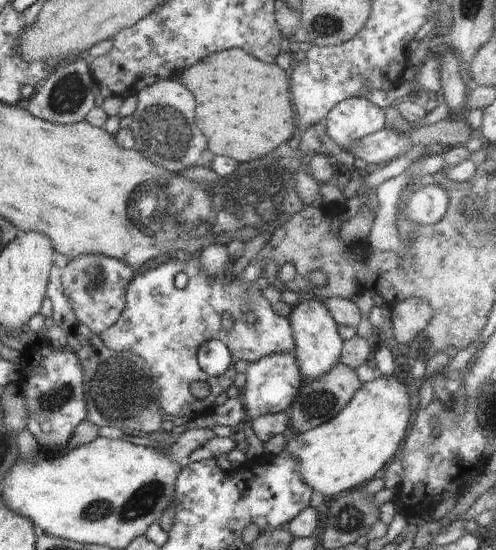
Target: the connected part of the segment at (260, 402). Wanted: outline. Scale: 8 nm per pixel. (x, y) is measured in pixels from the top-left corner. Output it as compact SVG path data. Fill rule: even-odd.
M270 354L261 360L244 365L242 368L246 373L246 382L244 388L240 390L240 399L245 407L245 421L247 423L255 420L257 416L289 410L303 382L294 355Z

